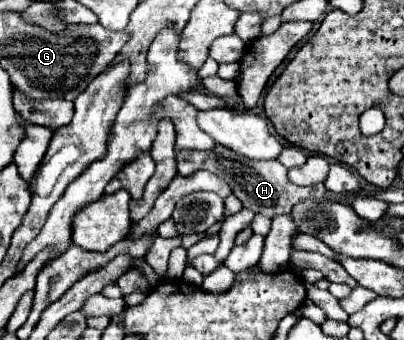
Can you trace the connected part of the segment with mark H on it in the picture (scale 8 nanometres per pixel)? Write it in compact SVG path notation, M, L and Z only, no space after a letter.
M222 147L216 151L178 151L176 161L178 161L180 175L190 175L198 169L208 169L208 171L220 175L232 187L232 193L242 201L244 209L250 209L250 211L266 215L266 217L286 215L292 211L294 203L302 201L302 199L326 199L324 183L316 183L310 187L292 185L286 179L286 167L282 167L282 163L246 159L244 155L236 155L234 151L230 151L228 147Z

